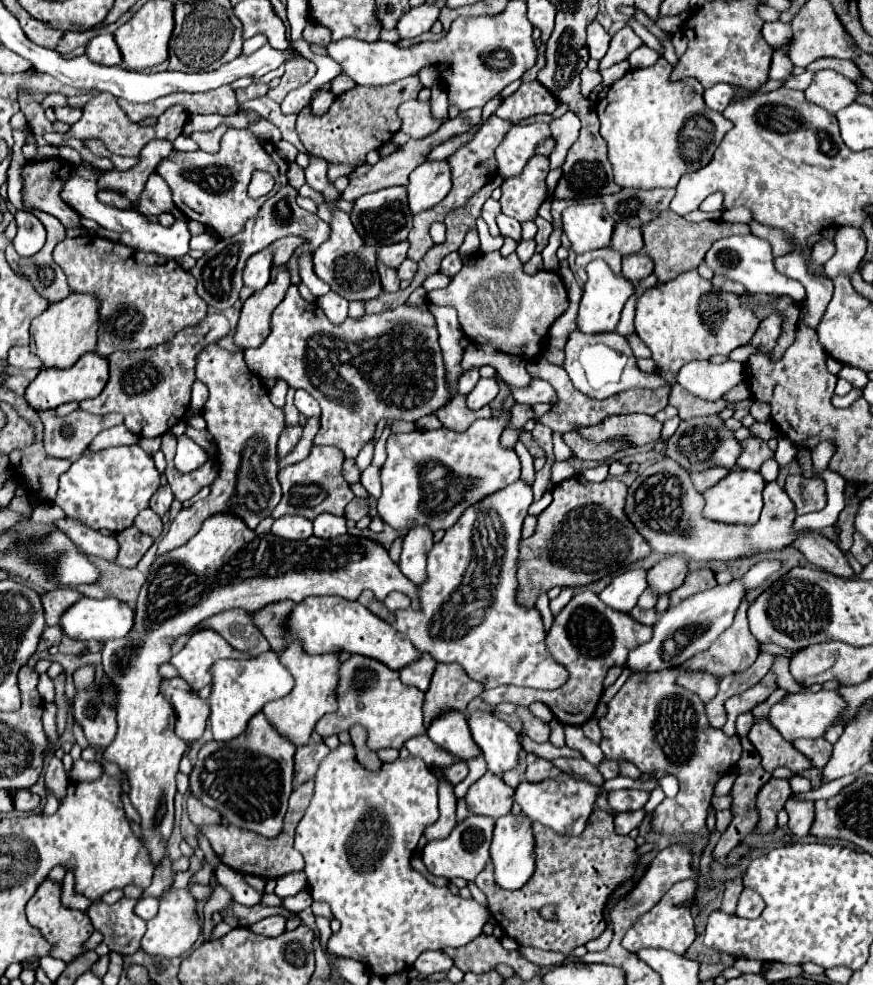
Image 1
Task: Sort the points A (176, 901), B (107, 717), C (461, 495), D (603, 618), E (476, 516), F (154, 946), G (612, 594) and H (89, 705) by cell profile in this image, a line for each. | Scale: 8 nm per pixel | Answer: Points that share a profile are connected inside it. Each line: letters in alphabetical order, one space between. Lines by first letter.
A F
B H
C
D
E
G

